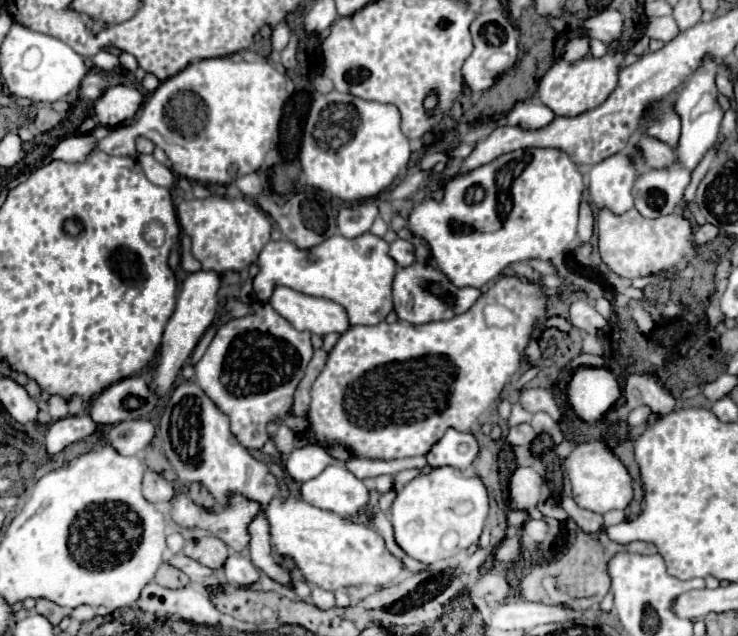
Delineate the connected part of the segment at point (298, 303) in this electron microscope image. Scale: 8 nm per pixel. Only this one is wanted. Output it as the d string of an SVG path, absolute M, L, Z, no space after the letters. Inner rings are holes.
M286 287L274 289L270 305L278 315L288 319L298 331L328 335L328 333L344 333L350 327L348 313L342 305L322 297L306 297Z

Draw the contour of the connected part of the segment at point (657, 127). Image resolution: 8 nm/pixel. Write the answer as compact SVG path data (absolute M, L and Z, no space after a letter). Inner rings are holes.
M676 91L660 99L658 103L648 105L640 123L640 131L644 135L658 139L670 145L672 149L680 141L680 117L674 111L674 101L676 101Z

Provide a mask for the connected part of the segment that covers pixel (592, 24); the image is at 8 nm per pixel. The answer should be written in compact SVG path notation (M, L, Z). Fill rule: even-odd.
M606 9L590 19L584 21L584 27L588 31L588 37L600 39L602 43L606 43L608 47L620 39L622 35L622 27L624 27L624 19L618 11L614 9Z

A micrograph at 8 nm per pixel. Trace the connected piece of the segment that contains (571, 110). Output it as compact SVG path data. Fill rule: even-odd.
M614 49L614 53L606 53L600 59L584 57L584 59L574 61L574 63L556 61L544 73L544 77L538 81L540 101L546 107L550 107L556 115L568 115L568 117L574 117L574 115L580 115L584 111L598 107L616 89L618 73L620 73L620 67L624 63L624 57L626 57L624 49Z

